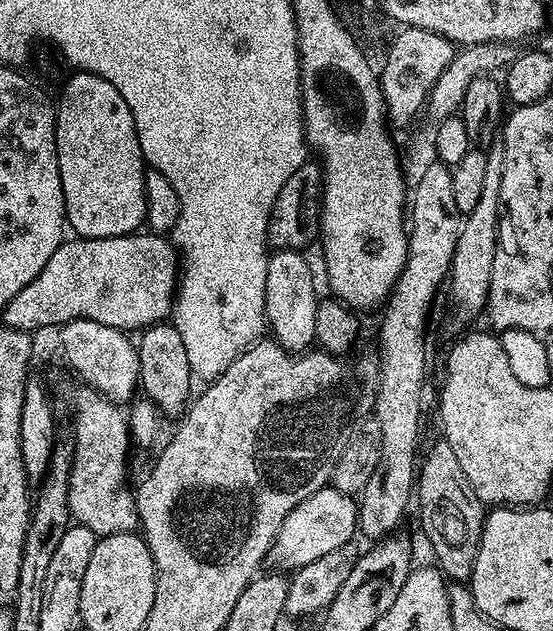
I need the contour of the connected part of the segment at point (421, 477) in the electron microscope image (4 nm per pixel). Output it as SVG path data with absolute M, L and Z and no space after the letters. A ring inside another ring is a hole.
M437 437L420 456L415 476L415 503L421 506L421 531L437 558L435 563L441 574L449 581L472 579L487 507L475 497L475 489L471 489L463 469L459 469L455 449L451 449L443 437Z

